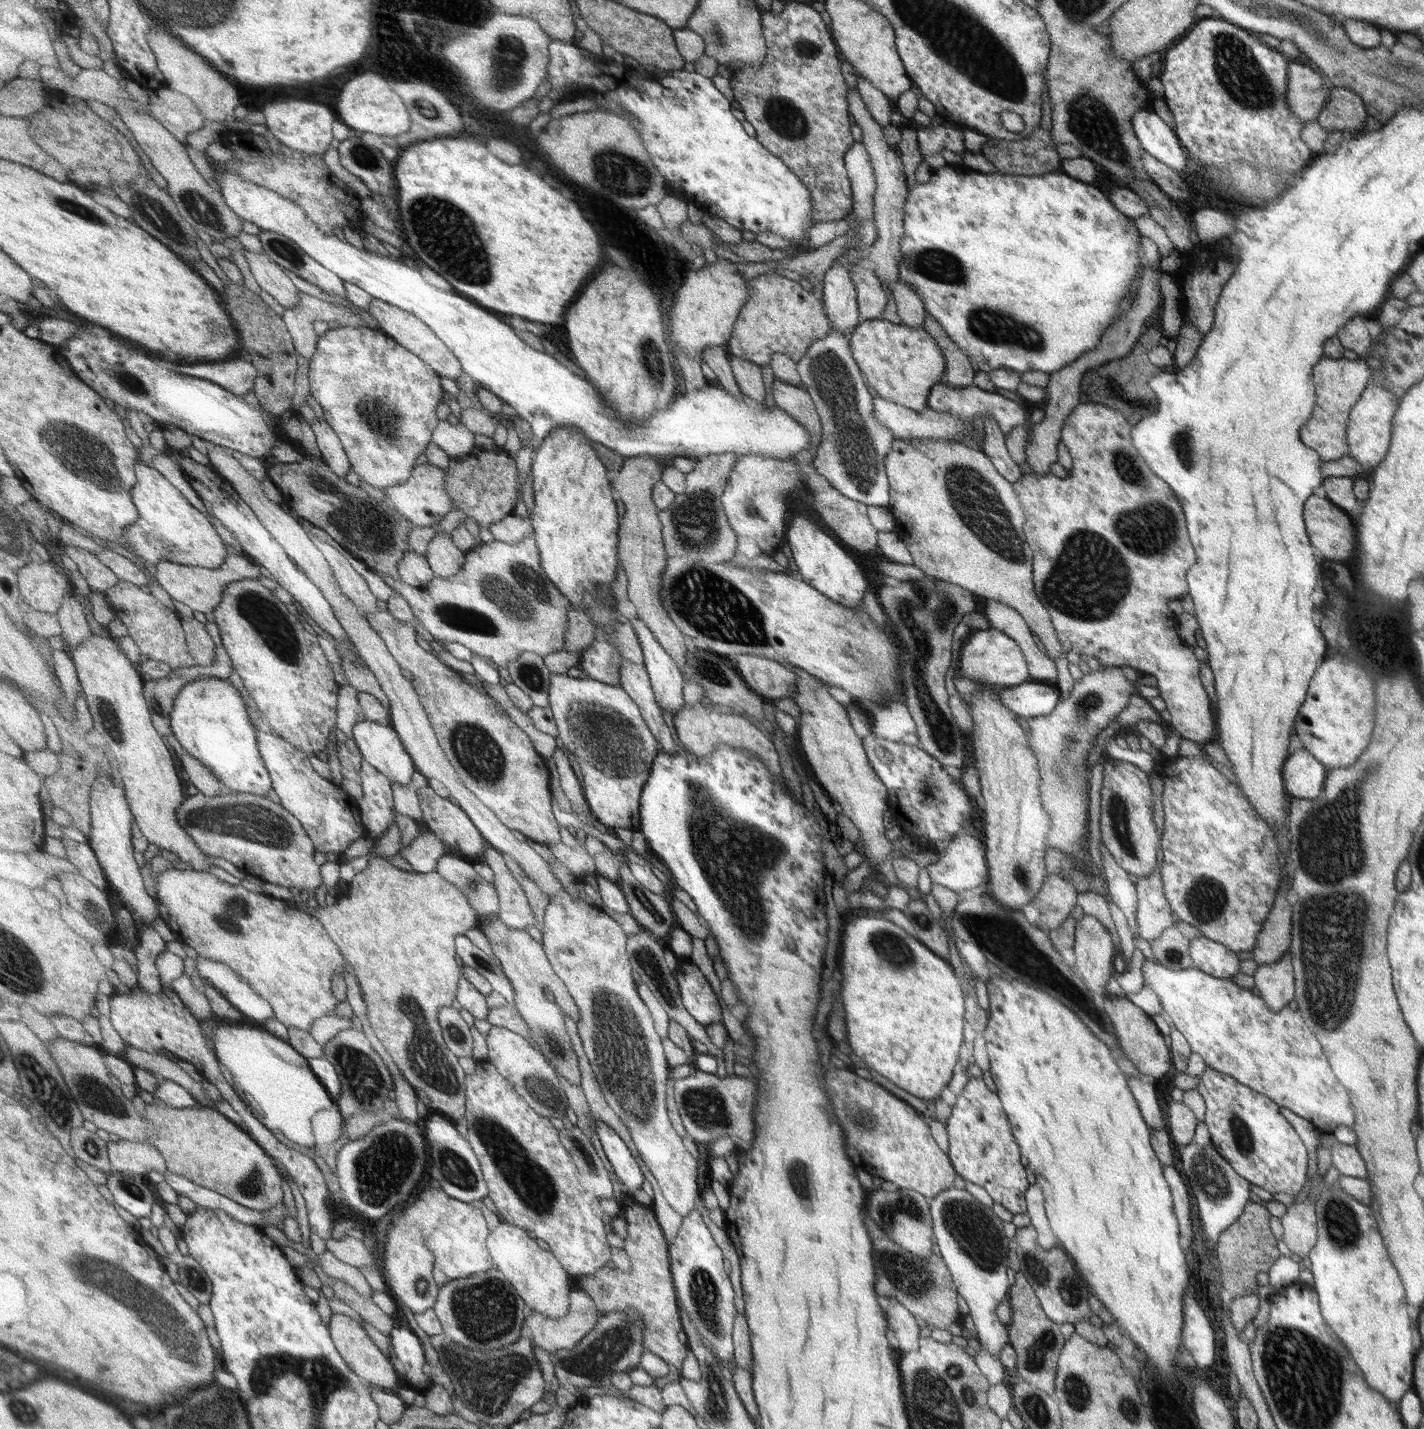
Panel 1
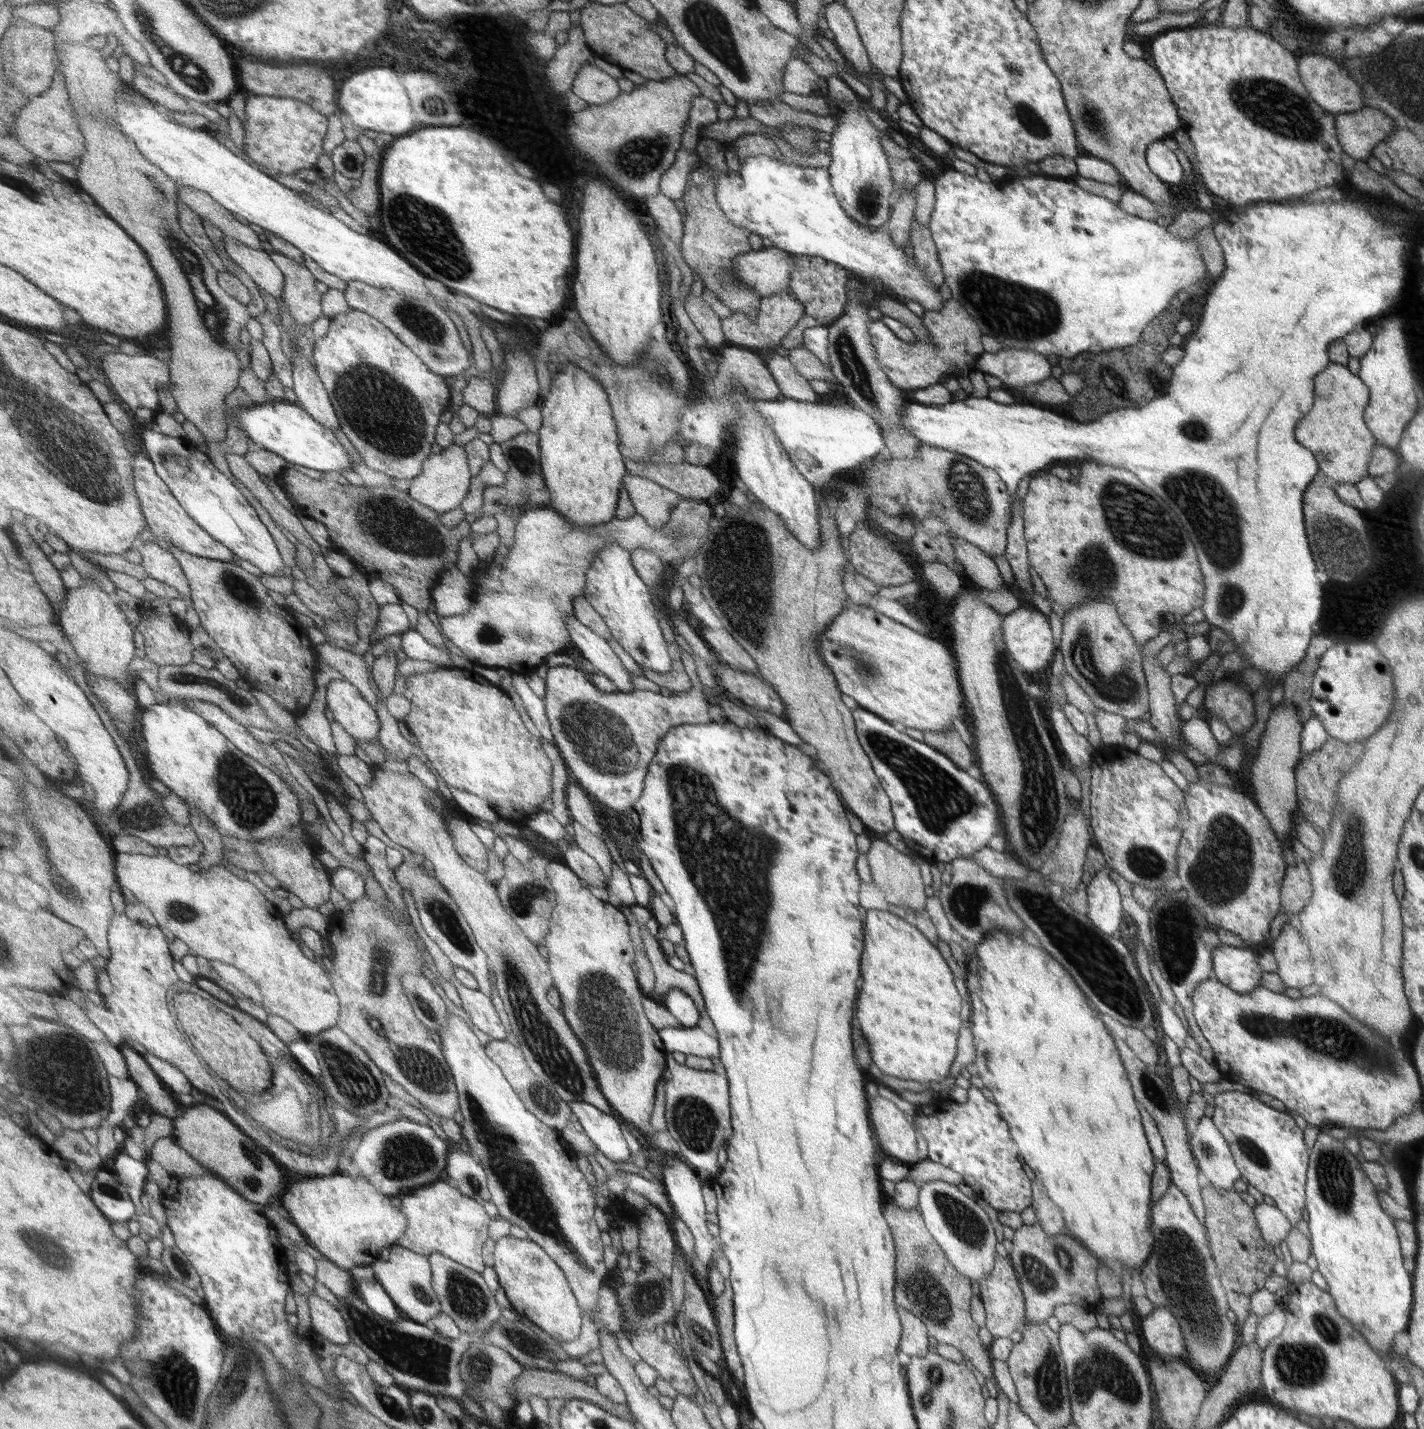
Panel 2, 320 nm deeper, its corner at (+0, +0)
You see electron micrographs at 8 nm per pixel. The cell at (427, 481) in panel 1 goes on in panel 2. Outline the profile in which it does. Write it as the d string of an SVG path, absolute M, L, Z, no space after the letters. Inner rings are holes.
M453 443L439 454L432 454L425 462L423 472L412 479L408 494L421 504L440 513L446 513L462 506L474 479L465 445Z

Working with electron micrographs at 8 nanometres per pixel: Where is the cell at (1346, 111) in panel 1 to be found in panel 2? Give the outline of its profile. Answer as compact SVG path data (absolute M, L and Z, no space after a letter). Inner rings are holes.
M1369 106L1355 112L1333 115L1338 140L1347 156L1355 161L1366 161L1374 146L1390 136L1393 123L1385 115L1383 111Z

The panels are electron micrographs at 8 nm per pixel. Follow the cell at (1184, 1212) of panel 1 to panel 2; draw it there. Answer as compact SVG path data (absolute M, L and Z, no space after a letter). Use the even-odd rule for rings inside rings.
M1173 1184L1165 1189L1150 1208L1148 1228L1153 1242L1148 1257L1138 1268L1145 1289L1144 1296L1153 1308L1169 1308L1169 1312L1177 1316L1185 1338L1187 1362L1191 1367L1199 1372L1219 1372L1234 1353L1237 1332L1235 1326L1227 1320L1230 1308L1205 1230L1200 1220L1195 1220L1195 1213L1187 1197Z

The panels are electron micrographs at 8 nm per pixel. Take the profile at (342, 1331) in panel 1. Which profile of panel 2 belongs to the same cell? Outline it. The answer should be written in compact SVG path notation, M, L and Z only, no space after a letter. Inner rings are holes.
M316 1293L308 1294L306 1300L310 1308L311 1326L315 1332L340 1345L352 1342L347 1323L338 1308Z

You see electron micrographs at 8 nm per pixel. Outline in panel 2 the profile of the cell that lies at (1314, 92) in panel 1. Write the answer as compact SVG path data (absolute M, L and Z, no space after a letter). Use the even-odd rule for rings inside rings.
M1322 55L1302 56L1297 62L1297 68L1299 68L1301 84L1304 84L1309 96L1328 113L1335 115L1355 112L1364 107L1365 100L1361 97L1361 89L1357 86L1356 80L1353 80L1353 77L1335 61Z

